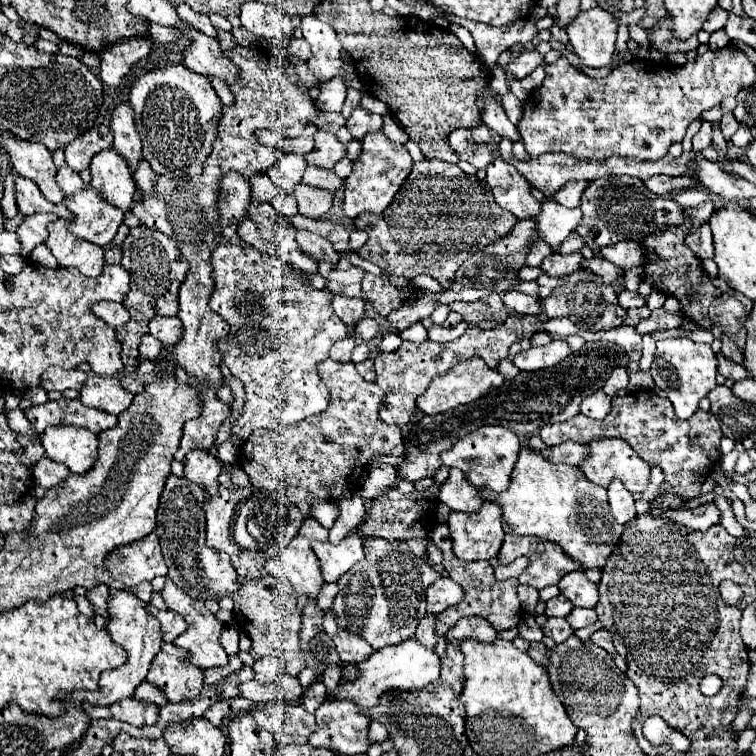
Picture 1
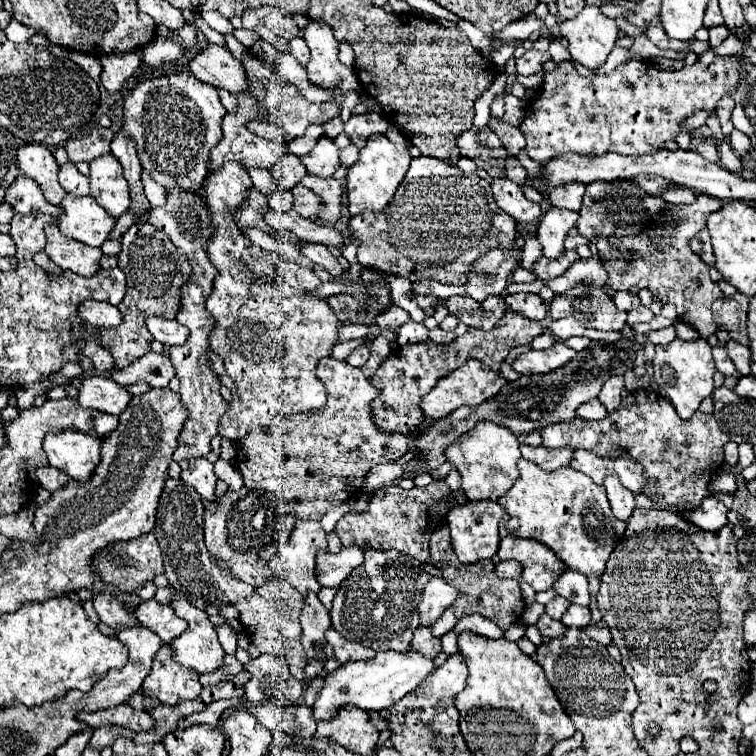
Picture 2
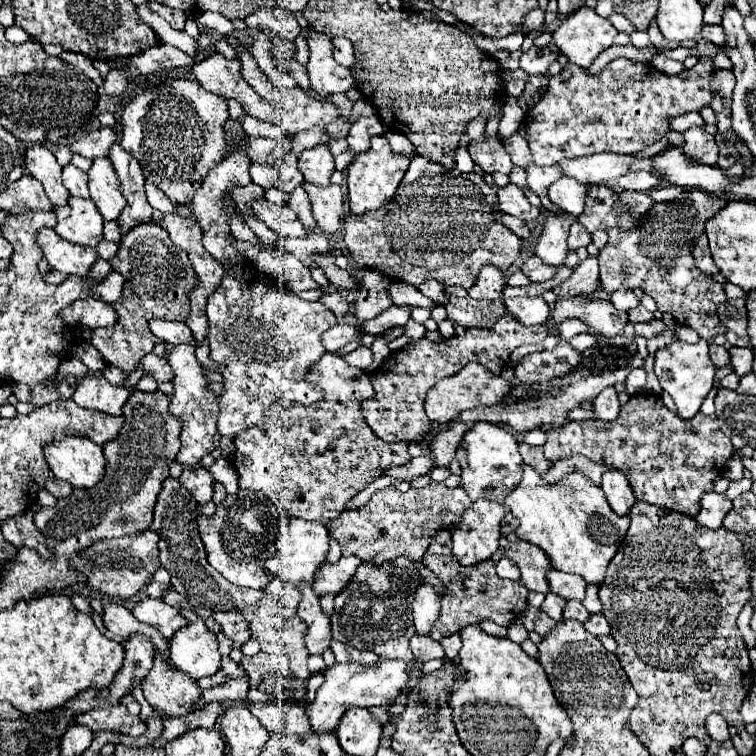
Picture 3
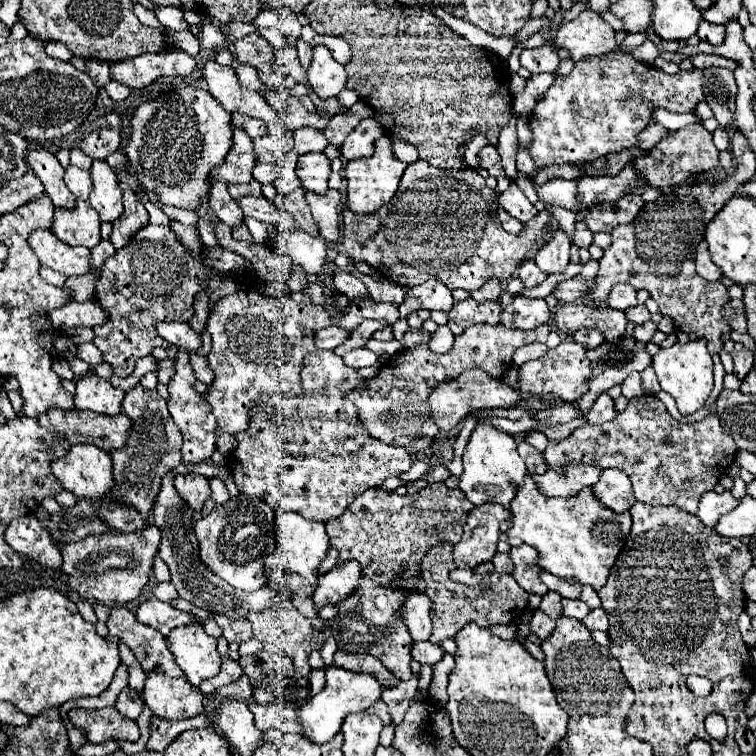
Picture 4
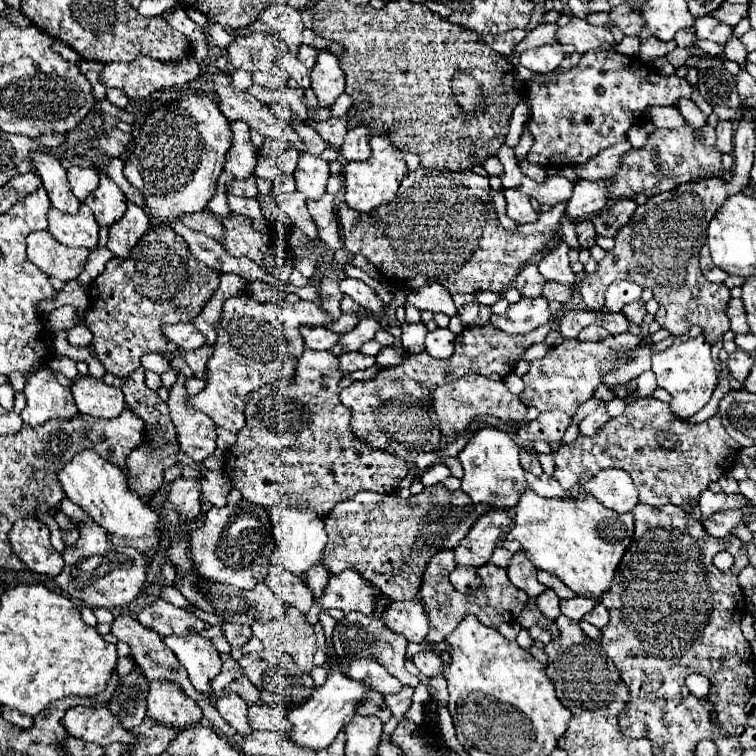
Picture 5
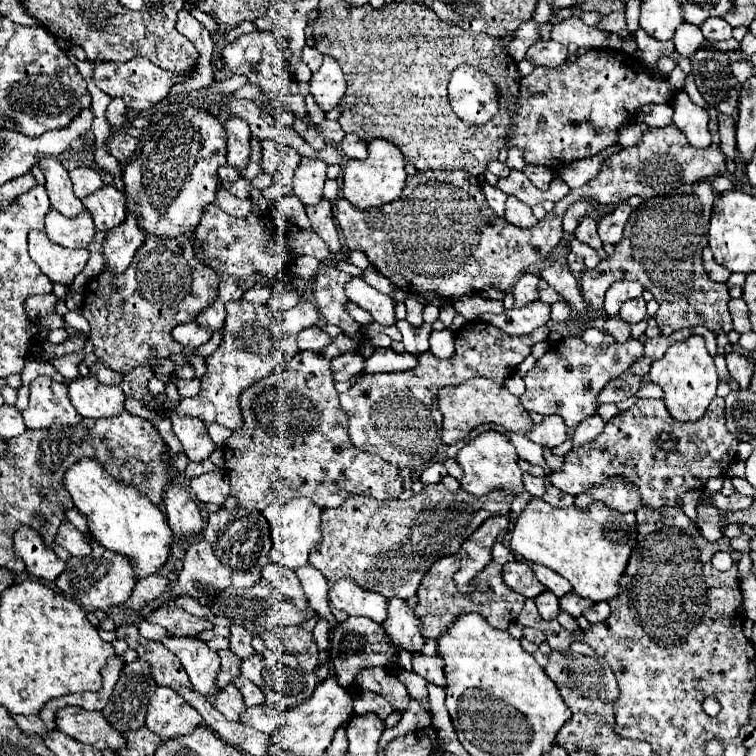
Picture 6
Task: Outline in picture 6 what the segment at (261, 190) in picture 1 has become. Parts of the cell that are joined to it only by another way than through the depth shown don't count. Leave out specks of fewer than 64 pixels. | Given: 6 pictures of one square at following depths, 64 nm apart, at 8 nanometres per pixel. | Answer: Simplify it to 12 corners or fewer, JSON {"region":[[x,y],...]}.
{"region":[[262,140],[260,172],[278,172],[278,148],[272,140]]}

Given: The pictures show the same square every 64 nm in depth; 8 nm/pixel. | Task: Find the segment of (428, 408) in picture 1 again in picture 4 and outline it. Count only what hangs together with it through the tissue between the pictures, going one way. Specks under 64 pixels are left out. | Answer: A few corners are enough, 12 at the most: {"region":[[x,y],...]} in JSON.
{"region":[[482,368],[438,384],[430,418],[450,432],[480,408],[518,404],[520,396]]}

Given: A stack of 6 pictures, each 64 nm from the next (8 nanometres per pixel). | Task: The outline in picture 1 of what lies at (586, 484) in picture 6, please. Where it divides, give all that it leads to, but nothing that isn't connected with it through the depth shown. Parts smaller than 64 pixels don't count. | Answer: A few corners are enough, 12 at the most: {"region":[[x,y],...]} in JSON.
{"region":[[654,390],[616,396],[608,418],[548,424],[548,446],[624,438],[698,498],[720,464],[712,412],[690,420]]}

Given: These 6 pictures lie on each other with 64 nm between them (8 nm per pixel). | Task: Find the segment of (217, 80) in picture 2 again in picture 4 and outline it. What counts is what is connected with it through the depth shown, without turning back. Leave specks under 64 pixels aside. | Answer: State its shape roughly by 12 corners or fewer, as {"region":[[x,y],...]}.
{"region":[[202,66],[208,92],[228,112],[262,120],[270,134],[284,122],[258,92],[240,84],[234,66]]}

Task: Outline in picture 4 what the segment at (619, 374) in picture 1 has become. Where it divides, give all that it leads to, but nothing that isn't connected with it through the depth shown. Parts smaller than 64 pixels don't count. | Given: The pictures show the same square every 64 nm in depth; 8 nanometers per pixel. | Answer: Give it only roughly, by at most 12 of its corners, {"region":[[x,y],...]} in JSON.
{"region":[[600,394],[586,420],[604,424],[618,416],[614,400]]}

